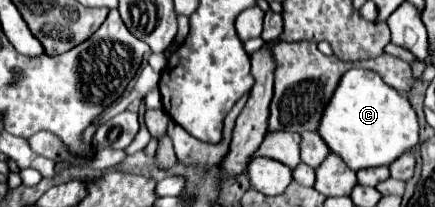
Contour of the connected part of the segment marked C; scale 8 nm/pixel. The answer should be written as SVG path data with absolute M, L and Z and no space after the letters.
M348 69L324 107L316 133L332 153L342 157L352 171L358 171L390 165L400 153L410 151L410 147L418 143L418 119L408 99L388 87L378 73L368 69Z

